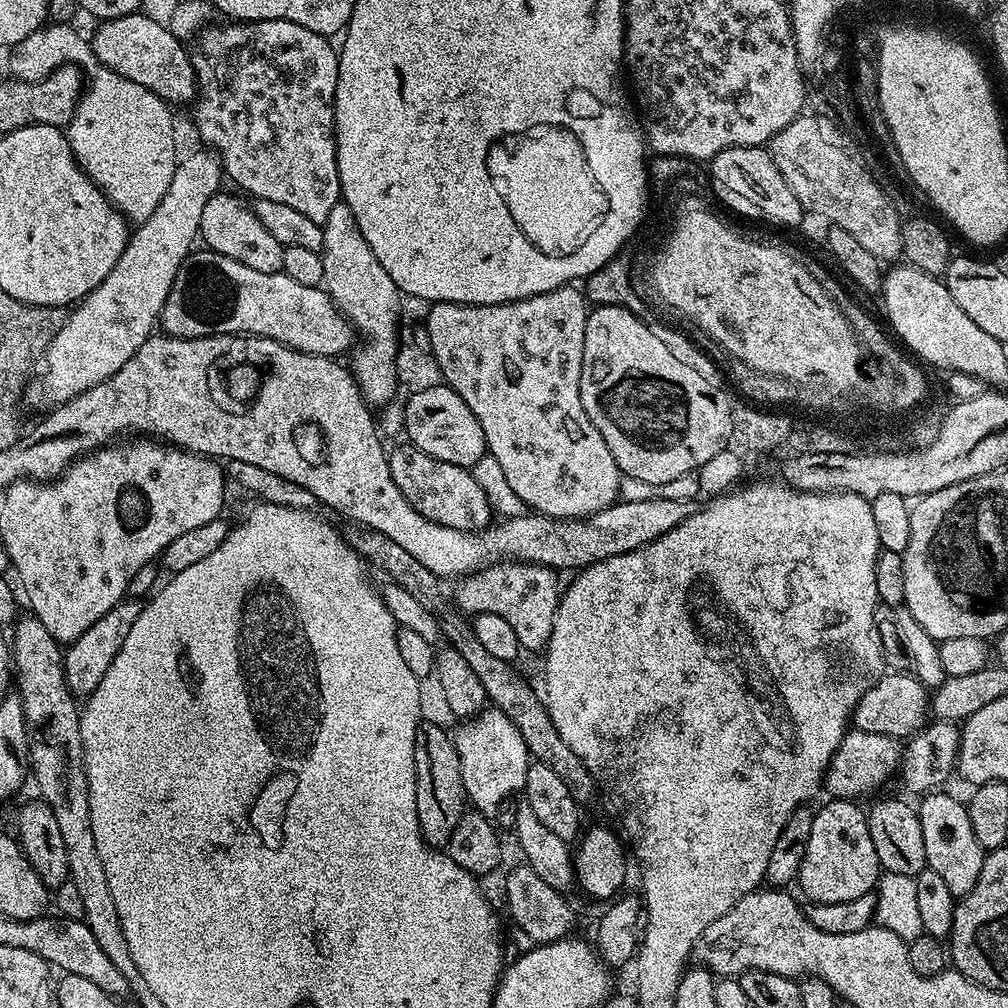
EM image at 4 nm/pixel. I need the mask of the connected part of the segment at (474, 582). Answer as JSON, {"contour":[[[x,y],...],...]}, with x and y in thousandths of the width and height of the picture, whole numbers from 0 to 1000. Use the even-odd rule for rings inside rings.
{"contour":[[[497,558],[488,561],[486,563],[479,563],[476,567],[469,567],[468,570],[459,572],[452,583],[450,598],[453,604],[460,609],[471,609],[473,607],[485,607],[494,609],[510,621],[510,629],[514,629],[514,637],[517,644],[536,643],[543,644],[546,625],[550,625],[550,613],[552,603],[556,599],[558,590],[558,575],[554,572],[553,564],[544,563],[540,560],[527,558]]]}

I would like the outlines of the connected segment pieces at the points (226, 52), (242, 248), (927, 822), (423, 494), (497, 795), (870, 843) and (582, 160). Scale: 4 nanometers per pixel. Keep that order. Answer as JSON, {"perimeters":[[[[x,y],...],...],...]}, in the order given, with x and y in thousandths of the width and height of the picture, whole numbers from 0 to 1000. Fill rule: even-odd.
{"perimeters":[[[[252,20],[249,22],[218,22],[203,26],[194,33],[188,44],[188,55],[192,73],[194,74],[194,95],[189,104],[190,115],[194,118],[194,127],[198,130],[199,144],[205,145],[218,157],[225,178],[231,179],[239,191],[247,190],[247,195],[268,200],[280,200],[280,204],[289,204],[304,212],[304,216],[312,216],[315,223],[321,223],[327,208],[338,201],[337,178],[335,177],[335,161],[333,160],[333,86],[335,85],[334,49],[329,48],[330,41],[324,36],[312,34],[312,30],[304,30],[304,26],[296,26],[296,22],[283,20]]],[[[215,190],[207,196],[204,204],[200,204],[197,237],[200,242],[202,238],[201,245],[208,250],[224,252],[224,256],[232,256],[232,260],[240,260],[240,264],[260,268],[260,272],[277,270],[283,246],[276,236],[272,236],[272,232],[268,232],[268,228],[264,228],[264,224],[260,224],[260,220],[256,220],[253,210],[237,198],[237,193],[225,194],[224,190]]],[[[926,784],[920,787],[914,793],[917,795],[911,798],[911,805],[915,815],[915,832],[919,835],[921,860],[929,864],[945,889],[951,891],[966,883],[966,875],[970,875],[970,867],[974,867],[978,843],[970,831],[966,831],[966,819],[962,819],[959,797],[937,785]]],[[[408,438],[400,439],[385,448],[385,461],[395,486],[399,486],[403,498],[407,498],[415,510],[427,518],[459,528],[474,528],[489,519],[488,499],[465,465],[435,458],[435,454],[427,454],[427,450],[415,446]]],[[[491,700],[481,701],[471,710],[461,713],[450,726],[450,737],[458,760],[460,789],[471,805],[491,811],[492,801],[503,790],[519,787],[526,750],[517,734],[514,720]],[[496,734],[504,734],[499,738]]],[[[825,792],[809,803],[804,819],[804,835],[800,835],[800,847],[792,870],[792,878],[805,896],[844,895],[855,887],[868,882],[875,862],[867,834],[863,831],[861,812],[852,797]]],[[[537,125],[488,146],[484,151],[484,172],[510,220],[514,220],[518,232],[535,250],[544,254],[563,254],[569,248],[578,246],[579,236],[593,228],[603,210],[603,190],[595,184],[598,182],[587,170],[584,156],[580,154],[571,135],[562,127]]]]}

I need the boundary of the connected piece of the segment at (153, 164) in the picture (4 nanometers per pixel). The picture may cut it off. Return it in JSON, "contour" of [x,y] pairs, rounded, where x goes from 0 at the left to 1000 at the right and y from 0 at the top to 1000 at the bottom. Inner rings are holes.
{"contour":[[[119,79],[116,84],[115,91],[107,91],[104,95],[80,94],[78,101],[75,103],[75,111],[65,124],[65,134],[67,144],[71,147],[73,157],[79,162],[79,168],[95,182],[95,186],[103,191],[104,196],[111,201],[112,206],[114,206],[120,214],[126,216],[128,219],[138,220],[149,216],[149,212],[153,212],[153,204],[157,204],[161,192],[165,192],[165,185],[169,185],[169,177],[173,177],[173,169],[177,162],[175,139],[171,136],[171,115],[166,111],[168,108],[165,106],[165,101],[161,97],[157,97],[152,91],[145,89],[145,85],[137,85],[128,79]]]}

